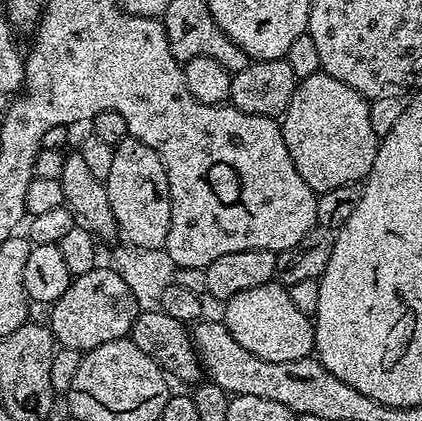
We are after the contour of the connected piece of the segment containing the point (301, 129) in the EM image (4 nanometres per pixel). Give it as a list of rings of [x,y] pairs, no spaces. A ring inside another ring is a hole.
[[[326,72],[311,74],[300,81],[287,106],[285,115],[280,117],[283,142],[287,142],[287,154],[291,154],[291,162],[295,162],[295,170],[299,170],[299,178],[311,186],[318,194],[327,190],[342,188],[348,184],[356,185],[369,175],[375,162],[375,154],[379,138],[375,130],[371,130],[371,114],[369,100],[355,91],[347,82],[339,82],[339,78],[331,78]]]

